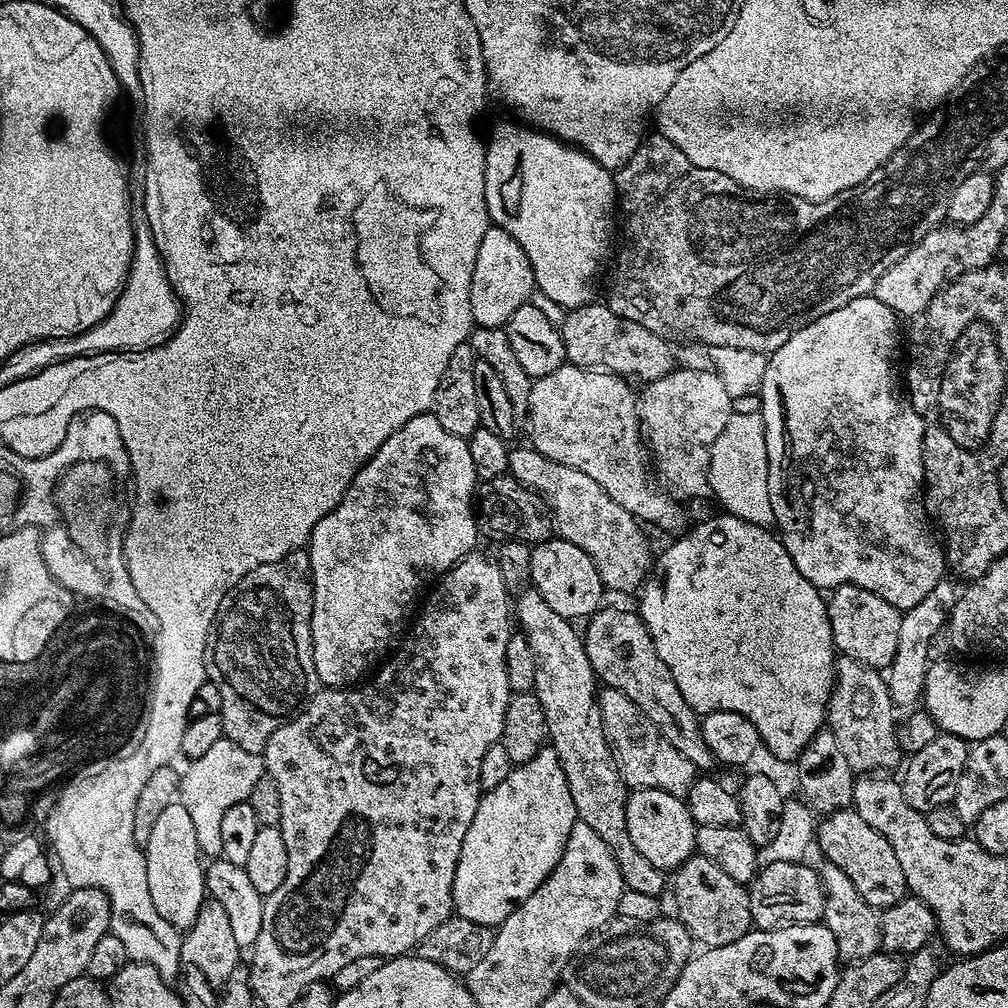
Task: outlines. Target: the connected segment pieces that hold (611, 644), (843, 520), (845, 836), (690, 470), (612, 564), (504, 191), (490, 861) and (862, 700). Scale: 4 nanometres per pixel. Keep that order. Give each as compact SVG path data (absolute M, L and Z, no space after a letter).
M601 607L587 617L588 629L583 629L582 639L586 658L590 658L590 666L594 670L597 681L603 687L613 688L626 698L633 700L658 726L658 730L681 754L686 754L690 762L698 770L708 770L714 764L712 751L702 738L700 730L701 717L682 698L682 690L678 690L678 682L674 682L674 674L666 670L666 662L658 658L658 650L654 650L654 642L650 638L650 630L646 630L644 619L639 611L627 612L624 608Z
M871 294L859 296L830 314L822 314L814 322L798 329L776 352L767 357L764 384L758 393L760 414L764 417L766 454L769 460L769 500L773 506L773 518L778 529L780 541L786 546L794 566L812 583L815 588L831 590L843 584L862 586L886 598L890 606L907 610L918 606L934 586L946 576L946 548L924 508L924 419L914 410L905 389L896 381L892 373L892 360L896 356L896 347L902 344L902 324L890 306L882 306L878 298Z
M852 808L825 815L819 821L815 843L825 856L823 859L842 869L846 878L854 882L854 890L858 890L872 908L889 908L909 895L906 874L902 874L902 865L898 863L890 842L886 842L886 838L882 838L882 834L878 834L878 830L869 826Z
M676 366L662 378L651 381L645 388L648 389L642 392L638 400L638 420L642 425L642 432L646 437L651 455L654 457L654 468L659 479L663 483L665 480L669 484L665 485L680 498L707 493L711 447L714 446L714 442L717 441L719 434L726 427L726 422L730 421L730 416L733 414L732 396L727 393L725 383L711 367L680 368Z
M531 446L513 447L509 451L508 472L515 480L539 492L547 500L552 509L555 535L586 550L605 589L635 593L648 579L654 563L654 552L652 556L652 548L644 537L645 529L641 521L622 510L622 506L618 506L618 502L614 502L614 498L610 498L610 494L606 494L606 490L602 490L594 478L582 474L582 470L574 466L562 466L562 462L546 458Z
M527 123L520 124L500 124L492 132L492 137L487 137L486 151L484 153L484 169L486 170L486 206L488 207L489 221L495 227L506 230L518 246L530 258L530 266L534 270L536 279L536 288L540 289L546 298L550 298L556 304L562 305L565 310L580 308L593 299L592 288L588 283L596 276L596 271L604 264L604 259L608 256L608 247L612 244L612 223L618 220L618 197L616 195L616 181L613 173L604 168L590 154L586 154L581 148L571 144L565 144L563 140L558 140L554 136L549 136L546 132L541 132L535 126L529 126Z
M545 746L537 756L530 758L530 762L515 765L499 786L481 795L474 822L470 822L470 830L466 830L458 858L458 870L454 870L452 906L455 915L493 929L511 917L512 911L523 900L530 898L530 894L537 892L548 881L548 876L562 858L570 830L577 822L574 798L570 798L566 774L552 747Z
M840 656L836 662L832 697L828 700L826 724L834 738L838 738L838 750L842 750L846 762L850 762L857 773L880 774L892 770L888 768L901 767L902 751L896 741L898 717L895 714L887 679L875 668Z

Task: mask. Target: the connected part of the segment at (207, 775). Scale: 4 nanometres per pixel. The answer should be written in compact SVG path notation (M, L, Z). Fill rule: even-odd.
M227 738L214 742L214 746L202 758L191 761L188 769L183 769L180 777L180 794L178 803L186 806L186 811L194 822L194 835L198 838L198 846L201 853L208 858L220 856L222 850L222 818L230 806L238 806L244 803L240 796L232 796L236 788L228 788L228 784L236 784L232 776L236 776L236 752L240 752L242 746L230 742Z

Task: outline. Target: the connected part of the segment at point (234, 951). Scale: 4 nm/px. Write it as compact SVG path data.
M211 898L205 899L204 905L198 910L198 918L194 918L194 922L183 933L180 941L181 961L185 965L193 964L200 971L194 973L193 976L185 975L183 977L182 985L184 984L185 988L183 991L185 993L188 991L192 995L194 1003L202 1003L204 996L208 996L212 992L208 980L212 984L217 983L216 985L227 980L228 974L241 963L240 956L242 956L242 950L238 946L238 942L234 940L230 917L222 907L222 902Z

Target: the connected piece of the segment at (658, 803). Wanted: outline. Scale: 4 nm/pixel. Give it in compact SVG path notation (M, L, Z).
M637 788L629 791L626 802L626 830L641 854L665 874L680 868L696 852L697 824L690 814L687 803L666 790Z

